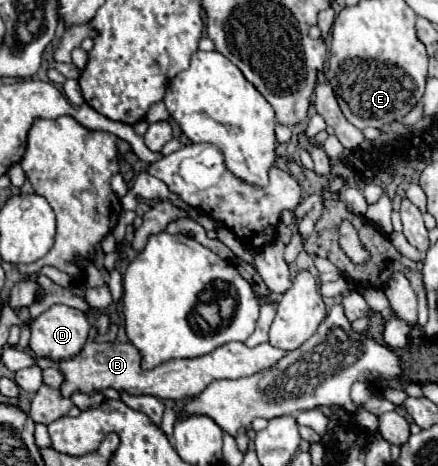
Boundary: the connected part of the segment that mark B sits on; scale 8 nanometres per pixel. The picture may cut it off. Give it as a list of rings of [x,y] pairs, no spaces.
[[[91,326],[87,344],[79,352],[79,356],[63,362],[51,362],[43,358],[35,358],[35,364],[41,369],[56,367],[65,374],[65,382],[61,386],[63,396],[71,396],[73,392],[85,392],[91,390],[103,390],[103,388],[115,388],[125,390],[127,394],[151,394],[161,400],[183,400],[199,396],[213,380],[221,378],[243,378],[251,376],[255,372],[261,372],[265,368],[275,366],[285,352],[281,348],[271,346],[269,342],[259,344],[255,348],[247,348],[243,342],[229,342],[205,356],[197,358],[177,358],[163,362],[151,370],[141,368],[141,352],[133,344],[121,344],[121,342],[95,342],[96,328]]]

